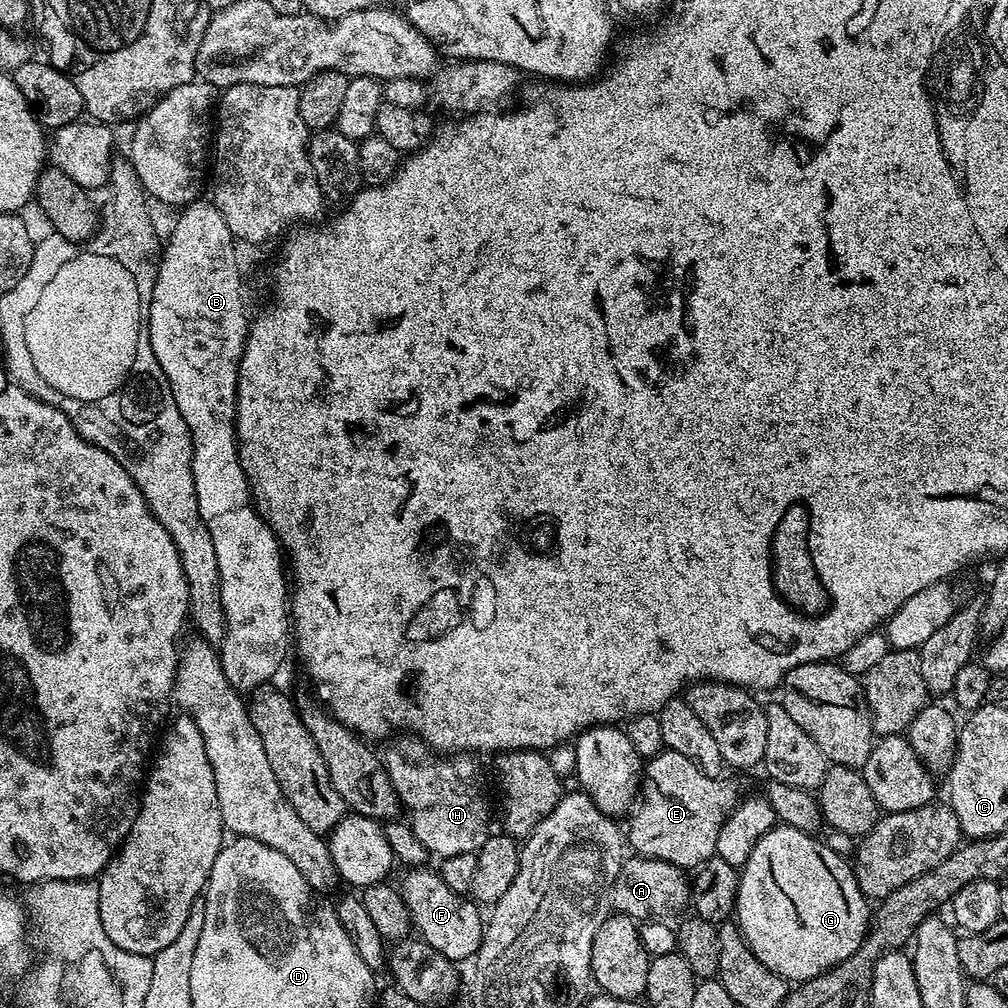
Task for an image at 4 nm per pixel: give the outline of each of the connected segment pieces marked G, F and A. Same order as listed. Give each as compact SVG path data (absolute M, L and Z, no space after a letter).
M772 828L761 838L758 846L754 846L750 858L739 869L735 923L758 962L789 982L812 979L850 958L870 931L869 901L858 886L853 865L834 849L828 848L823 839L816 838L797 828Z
M428 866L411 869L404 880L404 888L402 887L402 895L412 915L415 931L418 936L420 932L419 939L427 947L442 954L447 960L471 961L479 952L480 944L484 940L485 917L483 915L480 917L481 909L475 899L450 890L442 882L439 871L432 869L431 872L430 869Z
M633 855L632 860L625 859L620 865L620 872L612 887L612 906L621 916L630 916L637 922L664 922L668 916L676 916L685 907L689 907L692 898L690 880L685 869L661 860L645 860L643 856Z

